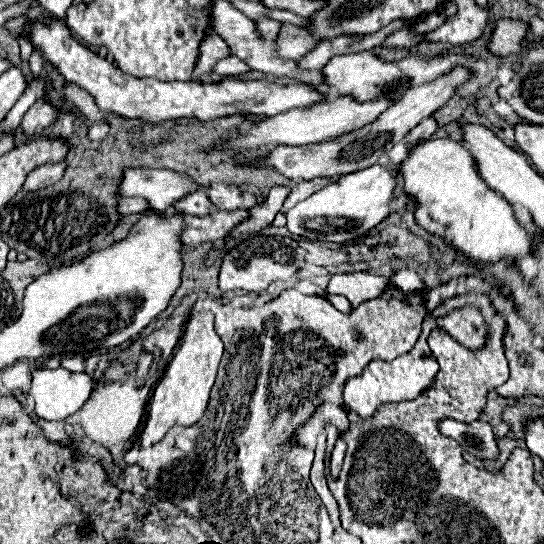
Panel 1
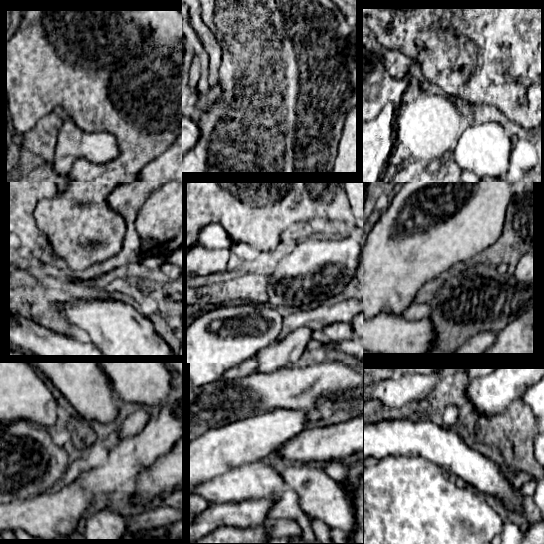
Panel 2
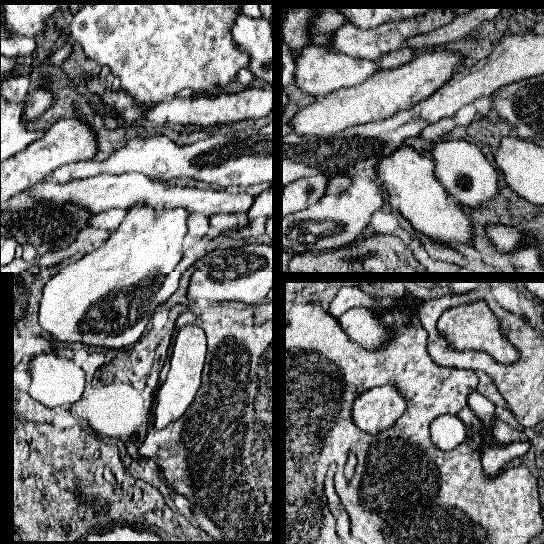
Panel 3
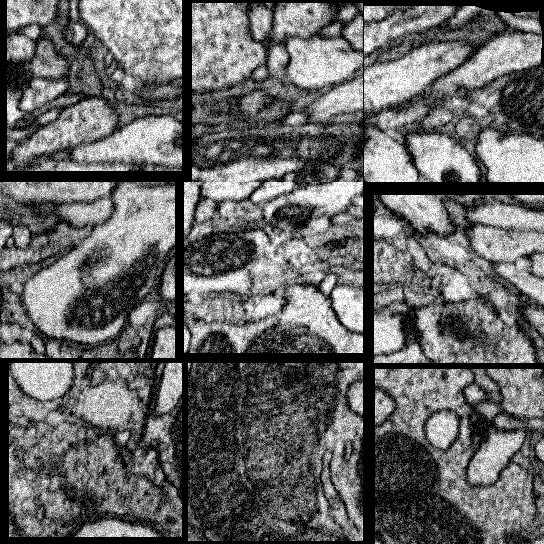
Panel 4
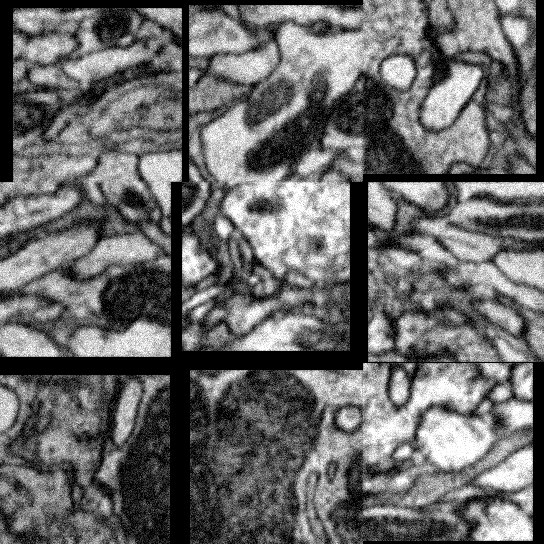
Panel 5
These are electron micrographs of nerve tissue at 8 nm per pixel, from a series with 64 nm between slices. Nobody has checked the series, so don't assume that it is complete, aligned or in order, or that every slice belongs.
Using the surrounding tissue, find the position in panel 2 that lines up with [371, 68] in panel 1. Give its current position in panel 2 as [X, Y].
[219, 486]

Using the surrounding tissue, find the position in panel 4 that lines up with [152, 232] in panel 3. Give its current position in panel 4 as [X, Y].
[144, 222]

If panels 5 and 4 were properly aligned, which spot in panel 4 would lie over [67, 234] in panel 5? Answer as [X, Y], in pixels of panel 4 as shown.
[462, 34]

